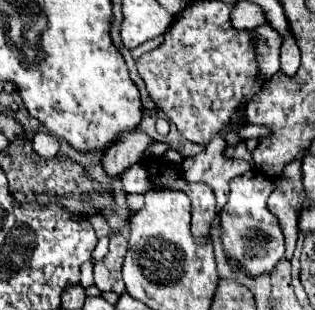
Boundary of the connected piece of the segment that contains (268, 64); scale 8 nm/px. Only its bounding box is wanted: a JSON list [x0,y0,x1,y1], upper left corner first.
[255,24,283,80]

